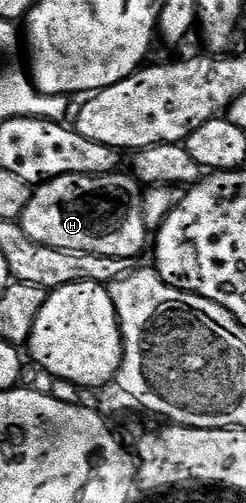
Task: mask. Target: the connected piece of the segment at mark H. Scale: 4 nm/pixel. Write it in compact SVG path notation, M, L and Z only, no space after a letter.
M115 172L112 174L65 174L51 178L33 187L28 208L24 208L20 224L32 240L38 244L48 244L52 248L92 252L109 258L137 259L142 249L147 249L148 231L144 224L143 183L133 173Z

